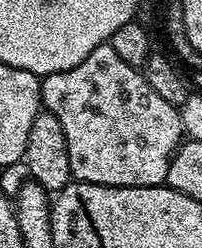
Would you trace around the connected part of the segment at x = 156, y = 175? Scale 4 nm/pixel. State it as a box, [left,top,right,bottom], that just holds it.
[41,44,183,186]

